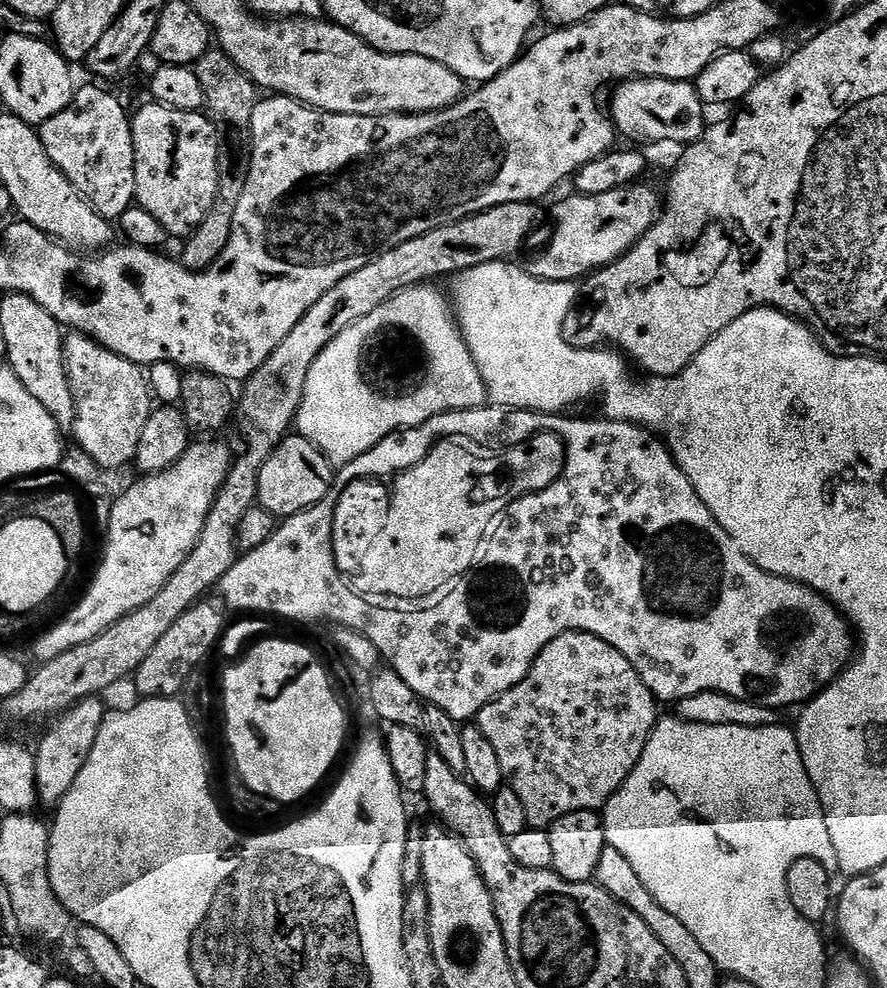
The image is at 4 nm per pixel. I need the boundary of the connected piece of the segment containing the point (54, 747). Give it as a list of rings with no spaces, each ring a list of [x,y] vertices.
[[[89,698],[79,700],[65,712],[59,713],[51,721],[48,733],[40,740],[40,745],[34,748],[36,757],[36,798],[41,805],[45,804],[49,810],[55,810],[60,807],[61,802],[66,798],[70,786],[74,786],[74,778],[82,774],[82,766],[86,766],[86,758],[90,758],[90,750],[94,750],[94,742],[98,742],[98,730],[102,730],[106,709],[104,709],[103,699]]]

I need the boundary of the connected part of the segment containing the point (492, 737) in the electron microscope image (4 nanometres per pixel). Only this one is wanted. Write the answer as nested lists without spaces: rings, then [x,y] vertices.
[[[562,632],[554,642],[550,642],[538,654],[538,658],[532,663],[532,669],[510,690],[506,690],[498,698],[494,698],[483,710],[474,717],[475,727],[482,730],[482,734],[490,740],[490,746],[494,746],[494,754],[498,754],[498,762],[502,765],[507,787],[522,798],[522,806],[526,809],[526,818],[529,828],[547,829],[548,825],[553,824],[558,818],[566,814],[574,814],[578,810],[590,810],[591,812],[603,809],[608,800],[626,782],[626,778],[634,770],[638,758],[642,758],[642,750],[646,750],[646,742],[650,734],[656,728],[658,713],[656,713],[658,701],[653,696],[652,691],[642,682],[642,678],[630,666],[630,662],[614,646],[602,642],[589,632]]]

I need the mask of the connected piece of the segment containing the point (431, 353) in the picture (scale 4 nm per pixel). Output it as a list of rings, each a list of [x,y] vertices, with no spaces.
[[[417,286],[402,290],[378,306],[374,314],[366,314],[354,326],[342,330],[318,354],[310,366],[304,400],[296,411],[294,428],[315,444],[333,464],[343,466],[366,454],[378,442],[405,428],[416,428],[443,412],[461,412],[463,408],[482,408],[486,404],[484,383],[474,358],[460,333],[449,301],[436,286]]]

